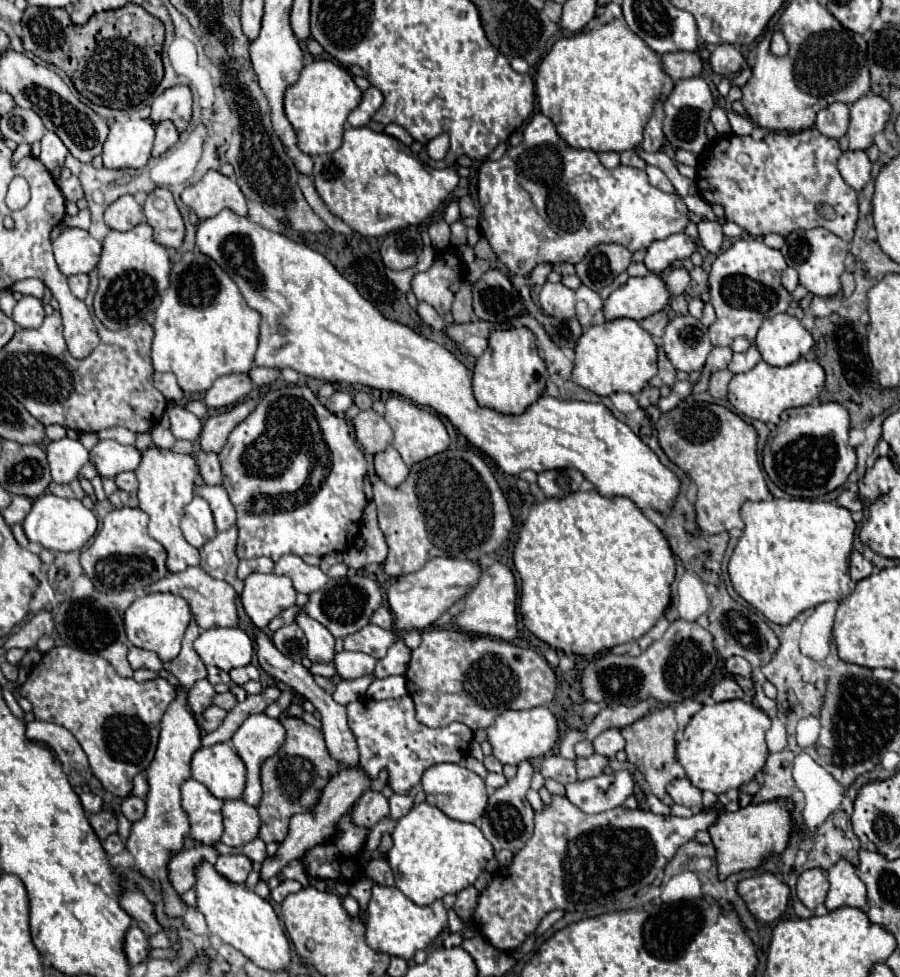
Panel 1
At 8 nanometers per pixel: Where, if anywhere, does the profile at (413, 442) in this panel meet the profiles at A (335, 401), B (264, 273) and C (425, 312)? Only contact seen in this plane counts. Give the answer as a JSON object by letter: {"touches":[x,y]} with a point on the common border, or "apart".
{"A":"apart","B":{"touches":[418,404]},"C":"apart"}

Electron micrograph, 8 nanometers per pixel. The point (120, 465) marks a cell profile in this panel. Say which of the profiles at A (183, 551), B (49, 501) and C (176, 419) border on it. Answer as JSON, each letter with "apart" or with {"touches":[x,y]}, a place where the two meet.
{"A":{"touches":[139,462]},"B":"apart","C":"apart"}

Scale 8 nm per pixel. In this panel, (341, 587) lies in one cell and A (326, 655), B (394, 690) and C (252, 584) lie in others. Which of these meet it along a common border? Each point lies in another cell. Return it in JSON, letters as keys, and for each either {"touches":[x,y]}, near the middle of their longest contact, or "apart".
{"A":{"touches":[317,622]},"B":"apart","C":{"touches":[278,616]}}

